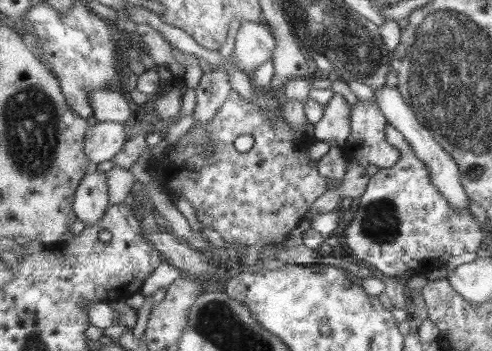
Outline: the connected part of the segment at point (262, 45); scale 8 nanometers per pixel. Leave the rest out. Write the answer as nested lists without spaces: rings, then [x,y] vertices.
[[[245,21],[236,31],[234,54],[238,69],[245,74],[272,59],[276,39],[272,29],[264,22]]]

